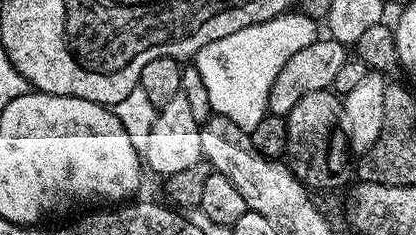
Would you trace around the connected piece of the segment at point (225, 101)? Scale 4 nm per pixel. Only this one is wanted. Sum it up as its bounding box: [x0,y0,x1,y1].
[196,16,320,127]

